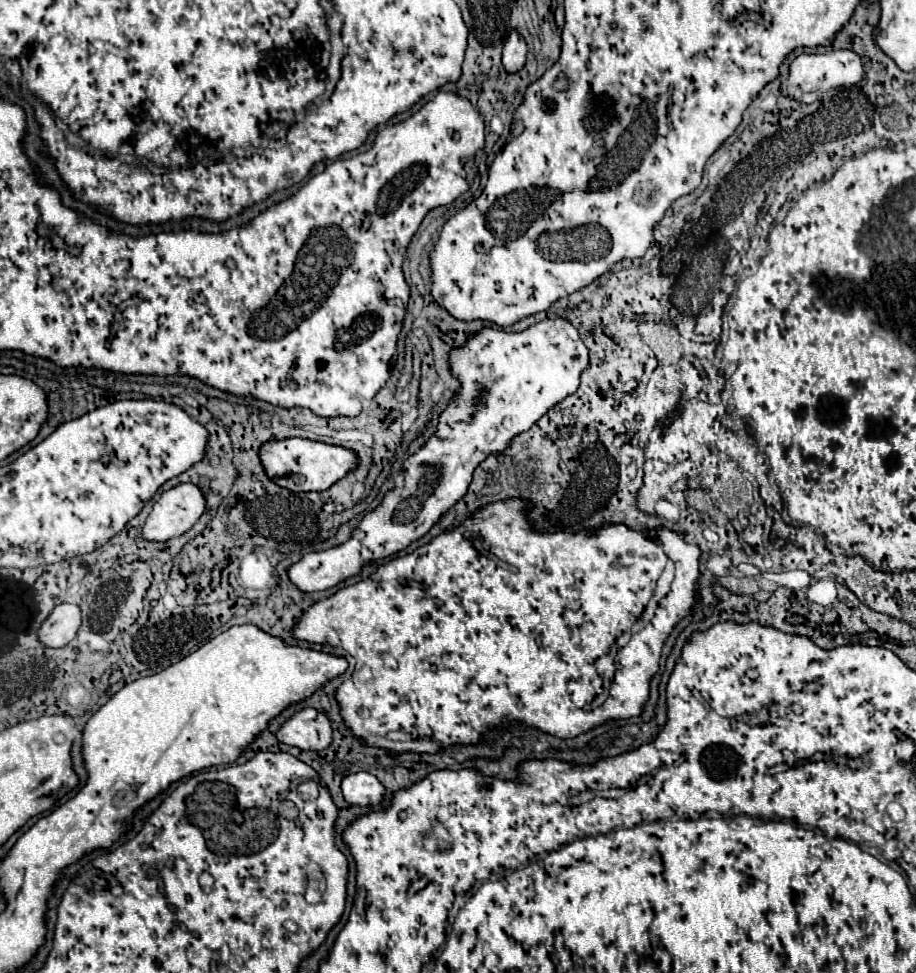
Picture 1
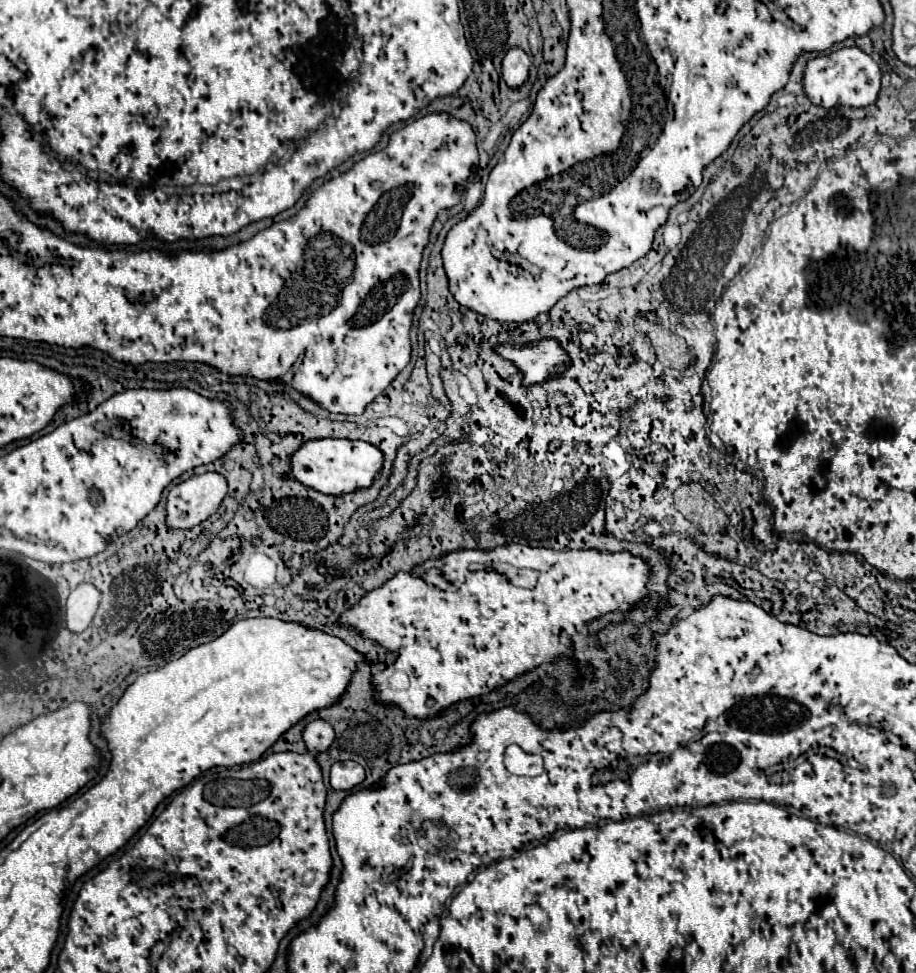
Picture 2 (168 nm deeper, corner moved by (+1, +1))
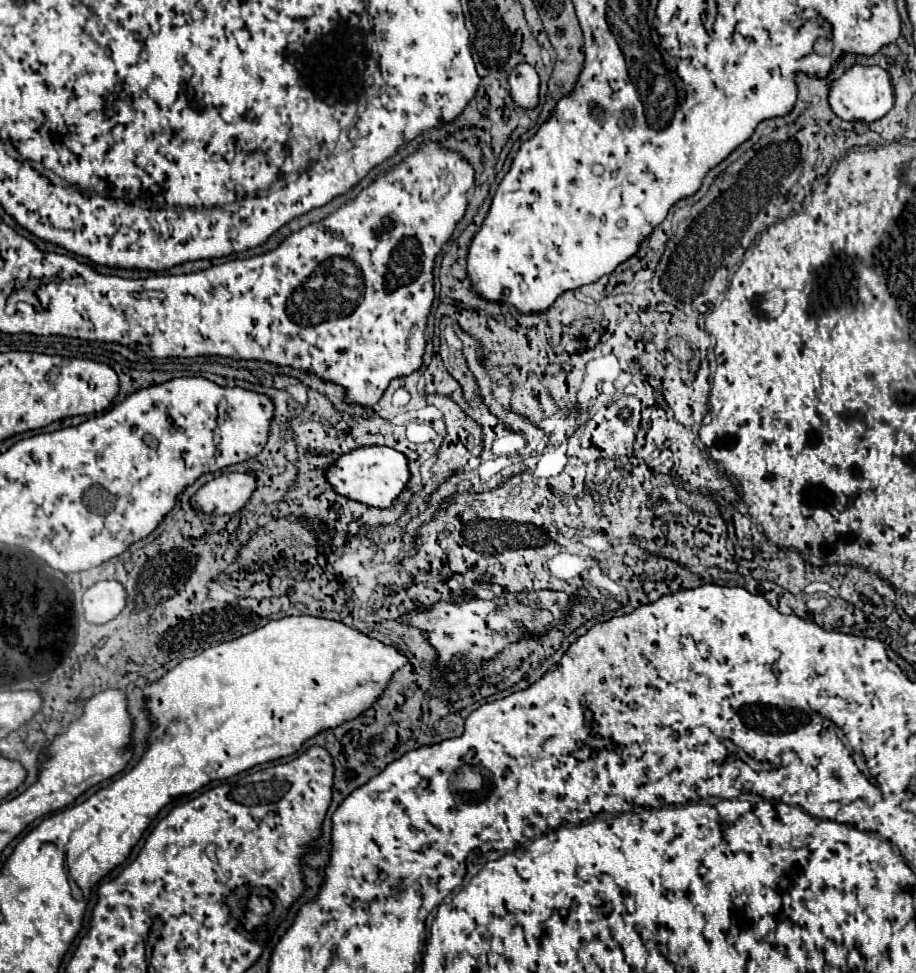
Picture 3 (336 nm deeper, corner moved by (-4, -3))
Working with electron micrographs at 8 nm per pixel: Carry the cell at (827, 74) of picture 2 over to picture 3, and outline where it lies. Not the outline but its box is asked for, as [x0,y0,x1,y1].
[830,65,894,121]

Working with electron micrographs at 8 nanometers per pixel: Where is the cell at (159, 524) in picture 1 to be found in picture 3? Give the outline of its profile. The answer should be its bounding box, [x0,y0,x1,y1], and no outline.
[192,473,256,515]

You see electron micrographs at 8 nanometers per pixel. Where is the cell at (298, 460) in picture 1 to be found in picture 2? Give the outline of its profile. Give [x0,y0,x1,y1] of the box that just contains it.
[291,439,383,495]

